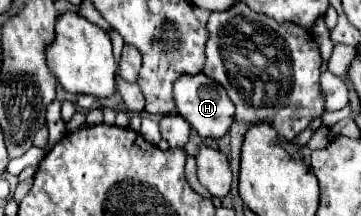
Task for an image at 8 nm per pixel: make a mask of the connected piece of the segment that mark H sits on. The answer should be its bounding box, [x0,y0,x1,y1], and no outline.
[176,72,234,138]

